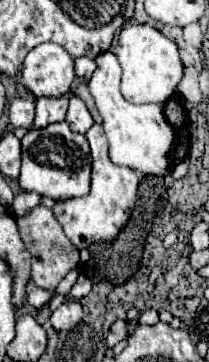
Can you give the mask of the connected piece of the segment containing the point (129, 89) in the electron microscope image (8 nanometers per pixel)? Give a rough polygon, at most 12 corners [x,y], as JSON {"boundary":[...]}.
{"boundary":[[130,23],[114,49],[122,97],[166,103],[182,79],[178,45]]}

